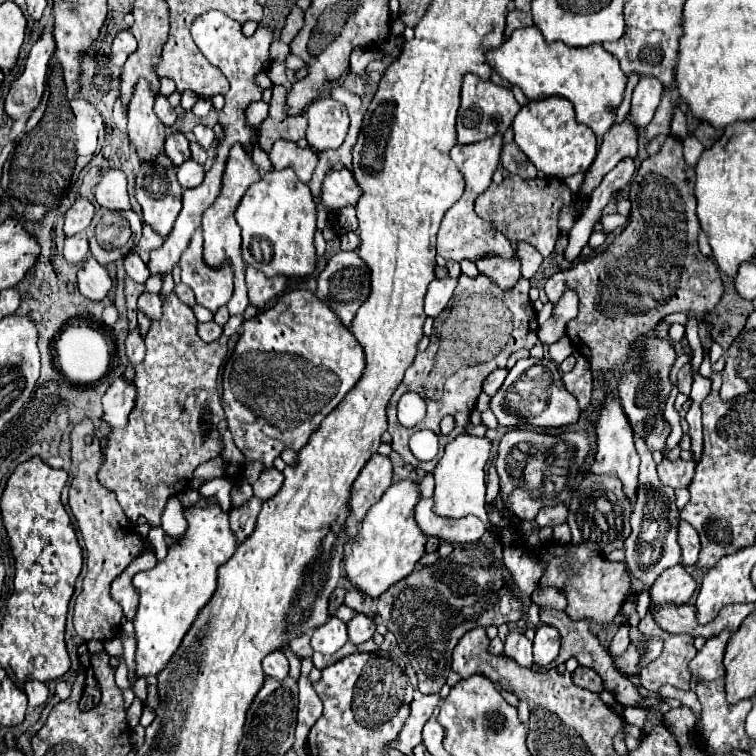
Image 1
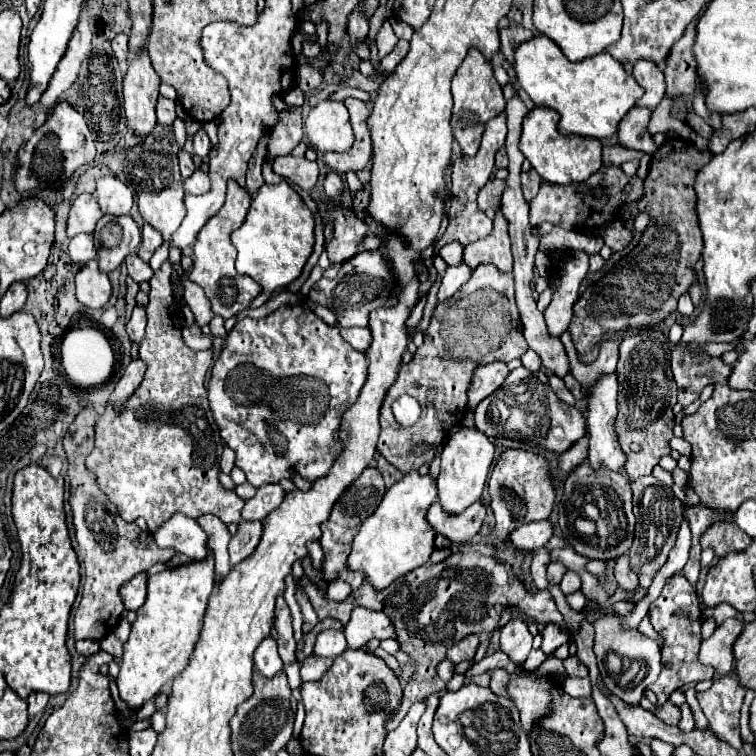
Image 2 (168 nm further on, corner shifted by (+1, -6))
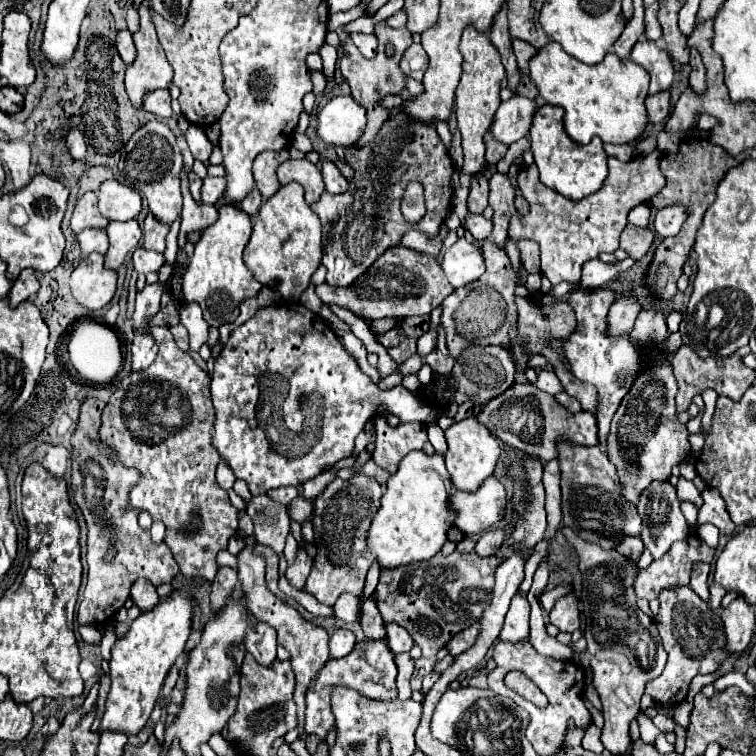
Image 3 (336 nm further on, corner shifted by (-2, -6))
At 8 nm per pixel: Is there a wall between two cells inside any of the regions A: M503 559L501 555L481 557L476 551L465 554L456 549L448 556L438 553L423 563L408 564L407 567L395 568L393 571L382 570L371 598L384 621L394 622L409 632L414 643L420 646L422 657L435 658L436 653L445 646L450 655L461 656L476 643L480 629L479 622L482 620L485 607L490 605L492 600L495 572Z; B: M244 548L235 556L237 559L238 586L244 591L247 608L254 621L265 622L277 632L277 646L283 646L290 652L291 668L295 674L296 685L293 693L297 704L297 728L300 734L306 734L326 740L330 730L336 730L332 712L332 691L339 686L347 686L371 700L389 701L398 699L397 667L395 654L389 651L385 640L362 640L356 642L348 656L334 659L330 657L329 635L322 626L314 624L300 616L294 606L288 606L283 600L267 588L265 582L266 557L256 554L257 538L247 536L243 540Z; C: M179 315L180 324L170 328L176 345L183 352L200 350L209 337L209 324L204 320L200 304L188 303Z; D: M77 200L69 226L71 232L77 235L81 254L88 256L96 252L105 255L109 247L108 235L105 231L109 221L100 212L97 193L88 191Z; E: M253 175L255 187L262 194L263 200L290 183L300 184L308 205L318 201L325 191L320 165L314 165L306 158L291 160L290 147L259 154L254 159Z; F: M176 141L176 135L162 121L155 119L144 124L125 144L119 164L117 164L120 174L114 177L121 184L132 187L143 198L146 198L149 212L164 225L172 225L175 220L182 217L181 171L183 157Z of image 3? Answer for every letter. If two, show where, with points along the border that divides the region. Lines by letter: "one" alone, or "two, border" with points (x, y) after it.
A: two, border (478, 625), (473, 624), (458, 632), (447, 645)
B: two, border (330, 657), (309, 682), (304, 697), (303, 729)
C: two, border (180, 323), (188, 334), (190, 350)
D: two, border (104, 229), (98, 227), (85, 228), (77, 235)
E: two, border (289, 159), (285, 159), (276, 168), (277, 180), (281, 185)
F: one

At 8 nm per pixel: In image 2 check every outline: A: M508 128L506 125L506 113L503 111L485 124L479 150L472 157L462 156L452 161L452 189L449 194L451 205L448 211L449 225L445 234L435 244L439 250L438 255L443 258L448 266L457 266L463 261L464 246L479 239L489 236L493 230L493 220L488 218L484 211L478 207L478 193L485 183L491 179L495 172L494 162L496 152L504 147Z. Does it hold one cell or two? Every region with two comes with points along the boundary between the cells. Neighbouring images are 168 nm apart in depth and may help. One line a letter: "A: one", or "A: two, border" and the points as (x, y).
A: two, border (463, 247), (456, 240), (453, 240), (445, 243), (439, 250)

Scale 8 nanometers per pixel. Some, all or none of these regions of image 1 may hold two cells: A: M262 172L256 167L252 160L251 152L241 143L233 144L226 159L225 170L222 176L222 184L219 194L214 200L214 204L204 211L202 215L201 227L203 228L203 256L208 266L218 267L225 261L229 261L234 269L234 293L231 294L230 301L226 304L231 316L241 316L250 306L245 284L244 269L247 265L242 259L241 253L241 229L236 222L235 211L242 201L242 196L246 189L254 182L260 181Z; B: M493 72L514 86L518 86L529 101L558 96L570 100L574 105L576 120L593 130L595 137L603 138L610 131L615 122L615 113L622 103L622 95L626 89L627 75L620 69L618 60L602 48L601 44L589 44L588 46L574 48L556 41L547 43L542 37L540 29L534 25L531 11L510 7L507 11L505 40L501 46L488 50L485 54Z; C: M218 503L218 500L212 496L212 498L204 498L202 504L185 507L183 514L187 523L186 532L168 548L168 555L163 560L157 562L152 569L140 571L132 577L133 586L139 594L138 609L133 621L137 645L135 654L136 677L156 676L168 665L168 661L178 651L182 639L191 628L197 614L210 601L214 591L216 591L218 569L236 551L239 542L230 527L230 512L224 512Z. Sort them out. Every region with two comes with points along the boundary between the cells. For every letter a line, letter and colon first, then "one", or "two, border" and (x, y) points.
A: one
B: two, border (533, 25), (517, 27), (505, 38)
C: one

